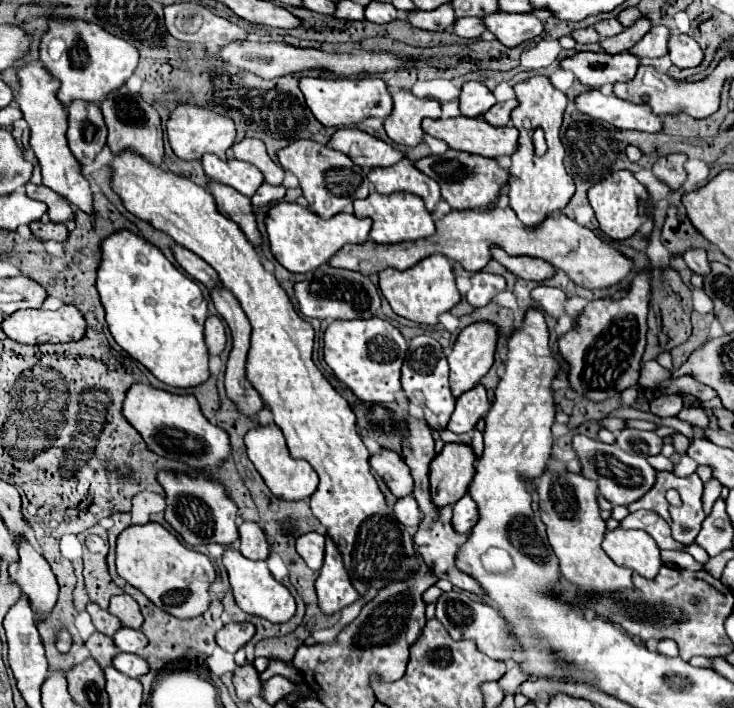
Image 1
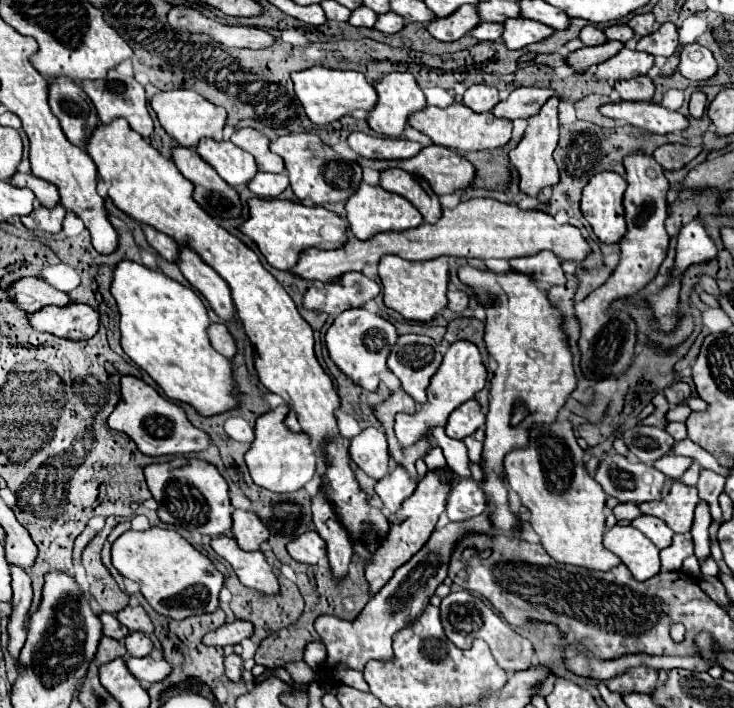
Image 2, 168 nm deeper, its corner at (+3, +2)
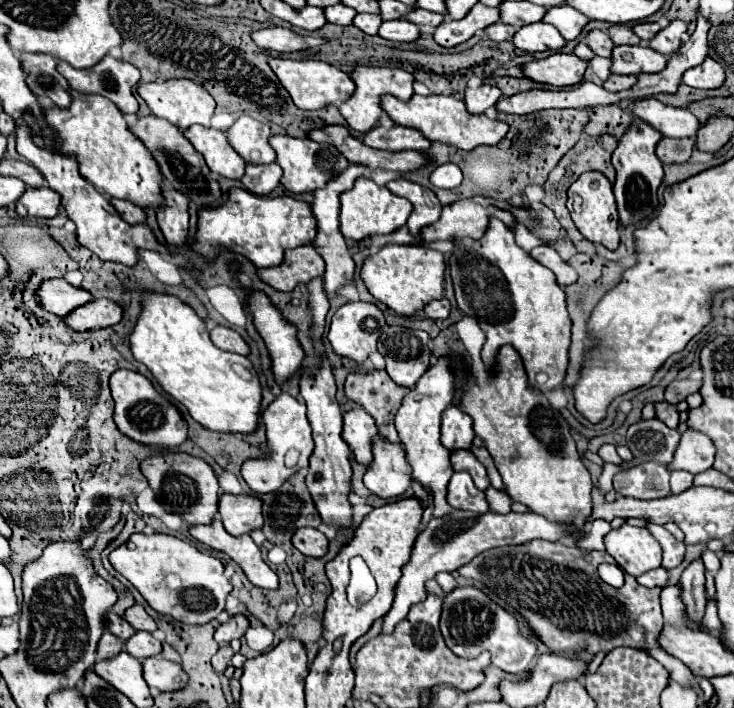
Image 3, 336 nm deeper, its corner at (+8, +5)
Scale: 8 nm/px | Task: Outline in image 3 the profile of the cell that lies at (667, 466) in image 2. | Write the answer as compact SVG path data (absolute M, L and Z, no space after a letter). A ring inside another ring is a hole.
M686 429L682 433L682 441L676 449L670 469L684 469L696 475L710 469L712 461L714 461L714 445L708 439L708 435L694 429Z

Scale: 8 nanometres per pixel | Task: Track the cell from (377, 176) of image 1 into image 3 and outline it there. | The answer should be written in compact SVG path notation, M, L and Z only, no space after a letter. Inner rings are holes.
M394 179L386 187L394 195L404 197L404 199L408 199L412 203L412 213L410 213L406 225L410 229L410 235L420 241L422 229L432 225L432 223L436 223L440 219L442 203L438 201L438 197L428 187L416 185L416 183L406 181L406 179Z

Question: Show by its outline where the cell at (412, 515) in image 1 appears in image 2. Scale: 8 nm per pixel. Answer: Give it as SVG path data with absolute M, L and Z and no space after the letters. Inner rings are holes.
M393 466L391 474L385 476L383 480L377 482L375 486L375 492L379 494L379 498L383 500L385 504L385 510L389 514L401 510L401 504L409 498L409 494L413 494L417 482L409 478L409 474L399 468L399 466Z

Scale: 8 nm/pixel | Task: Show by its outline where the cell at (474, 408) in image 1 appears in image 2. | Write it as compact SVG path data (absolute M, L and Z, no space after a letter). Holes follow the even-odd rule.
M473 398L461 404L461 408L455 408L455 412L449 416L445 424L445 432L447 436L461 440L473 434L483 424L485 424L485 414L481 412L481 404Z

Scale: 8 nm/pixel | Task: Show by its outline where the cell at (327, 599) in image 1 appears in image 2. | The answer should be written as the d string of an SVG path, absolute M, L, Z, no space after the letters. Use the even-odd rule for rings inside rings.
M321 494L313 496L313 524L327 544L327 558L333 580L341 582L347 576L347 566L351 562L351 540L335 518L333 506Z

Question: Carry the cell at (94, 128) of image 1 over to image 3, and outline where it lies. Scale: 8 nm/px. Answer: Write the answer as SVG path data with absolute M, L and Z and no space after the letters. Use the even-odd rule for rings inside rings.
M20 53L26 83L34 95L46 95L54 105L66 107L70 91L66 79L56 71L56 59L46 53Z

